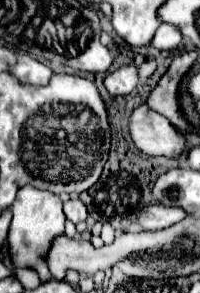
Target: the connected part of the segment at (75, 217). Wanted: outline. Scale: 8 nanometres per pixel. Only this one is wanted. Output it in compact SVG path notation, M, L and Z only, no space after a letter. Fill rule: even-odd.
M70 199L64 203L64 215L68 221L72 221L74 225L80 223L80 221L86 221L88 213L86 213L86 207L80 199Z

